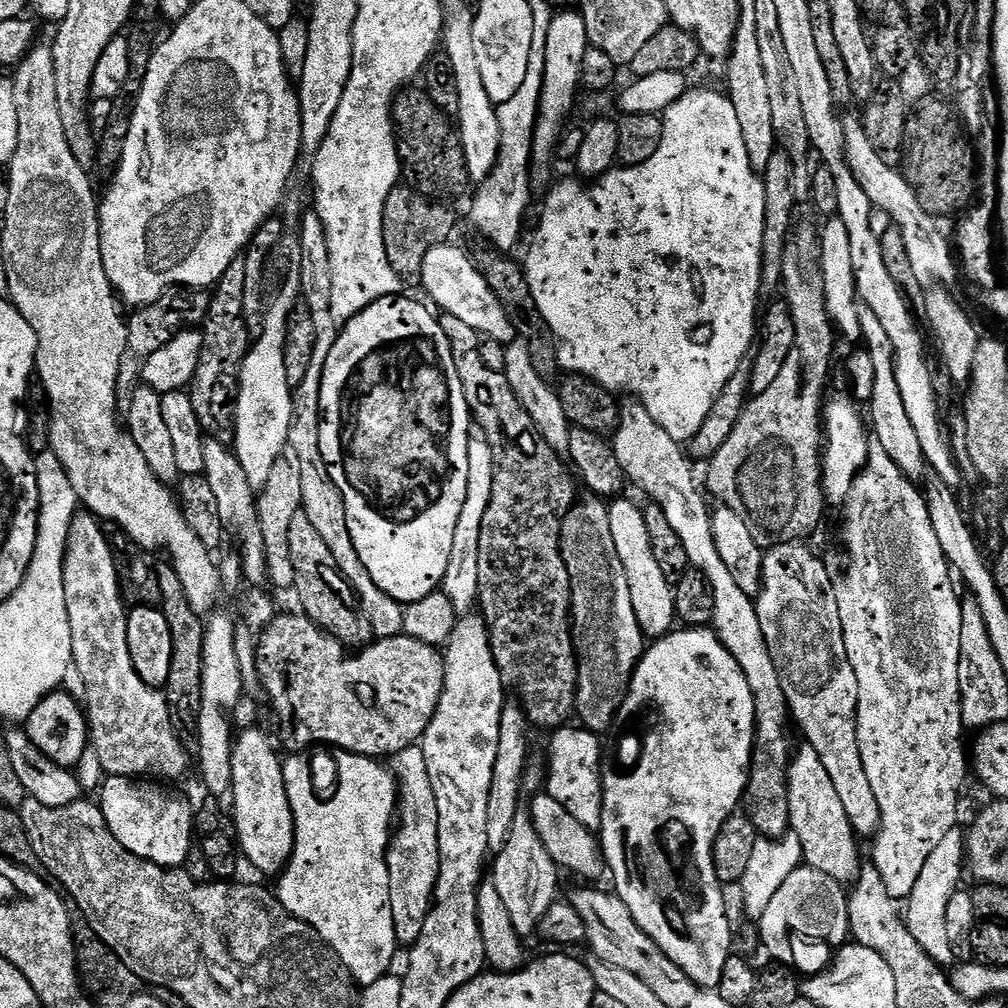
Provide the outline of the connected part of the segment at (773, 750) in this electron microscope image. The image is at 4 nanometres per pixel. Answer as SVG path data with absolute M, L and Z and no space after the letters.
M636 398L629 400L632 401L625 401L621 405L620 424L612 438L615 456L624 466L627 479L631 483L639 481L652 496L650 498L663 509L666 518L670 518L670 526L674 526L674 532L678 538L682 538L682 546L686 546L689 565L704 572L706 578L710 578L710 586L714 586L714 631L730 650L741 670L748 673L750 688L756 698L756 749L752 752L752 772L748 776L746 812L761 837L779 838L790 828L788 767L794 751L792 736L788 733L788 699L782 690L780 672L772 660L768 643L764 641L753 597L742 592L718 554L710 505L704 501L705 493L700 493L696 486L693 463L687 451L654 420L643 401Z

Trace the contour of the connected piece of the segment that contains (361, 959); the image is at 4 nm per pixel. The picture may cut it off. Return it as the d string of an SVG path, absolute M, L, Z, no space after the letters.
M296 754L300 756L292 756L287 757L284 760L284 781L286 782L286 788L288 790L288 797L290 798L290 804L292 806L292 813L294 814L294 820L296 822L296 846L292 851L292 857L288 860L287 867L284 868L284 871L279 873L278 880L280 880L280 904L282 907L285 908L286 911L289 912L292 916L297 916L298 919L301 920L301 925L307 926L315 930L319 936L322 937L328 945L338 954L338 958L344 963L345 966L348 967L350 970L350 974L352 975L353 980L356 981L357 985L360 986L367 986L373 984L374 982L378 982L378 978L382 978L383 976L389 975L393 971L392 963L396 960L396 948L398 949L398 941L396 939L396 926L394 924L394 913L392 912L392 886L390 884L390 870L388 869L388 850L390 847L390 837L393 835L394 832L394 817L397 815L398 812L398 777L393 771L391 767L388 768L386 765L387 763L381 762L379 759L370 757L370 756L357 756L355 754L344 754L341 755L340 765L337 766L336 772L340 775L340 785L336 788L336 793L333 794L329 800L323 800L322 797L316 793L316 784L312 781L312 764L310 761L304 757L304 754Z

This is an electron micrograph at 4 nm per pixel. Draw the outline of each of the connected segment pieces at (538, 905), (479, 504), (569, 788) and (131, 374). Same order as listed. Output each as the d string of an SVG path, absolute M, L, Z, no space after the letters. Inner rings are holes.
M527 811L517 812L510 838L504 849L495 857L496 876L494 883L498 886L498 894L502 894L502 902L506 902L506 910L510 910L510 918L525 938L539 929L550 906L557 903L556 891L560 888L560 876L557 864L552 860L539 837L538 830L532 824L532 817Z
M473 427L472 433L468 436L468 453L470 454L470 474L466 474L466 502L462 502L462 515L458 517L458 526L454 530L454 550L450 550L450 566L446 566L442 585L443 593L452 601L457 613L460 614L471 613L478 604L482 524L494 494L496 451L488 441L488 433L483 427Z
M561 726L551 733L552 761L546 764L546 792L562 802L584 826L596 830L602 822L604 782L600 768L600 740L597 733L583 727Z
M169 290L156 299L155 304L146 304L133 311L136 313L127 317L128 337L126 350L122 354L122 363L119 366L116 392L136 394L142 386L144 367L150 354L162 350L162 346L166 346L166 342L170 342L177 332L203 325L211 301L211 295L204 290Z

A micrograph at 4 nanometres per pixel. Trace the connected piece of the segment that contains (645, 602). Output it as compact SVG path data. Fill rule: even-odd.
M616 498L608 504L610 534L614 534L614 546L622 558L626 578L630 582L630 602L634 602L634 614L645 637L659 638L673 631L676 615L676 594L673 585L662 574L662 566L652 553L650 534L646 534L644 508L632 500ZM673 620L673 624L672 624Z

